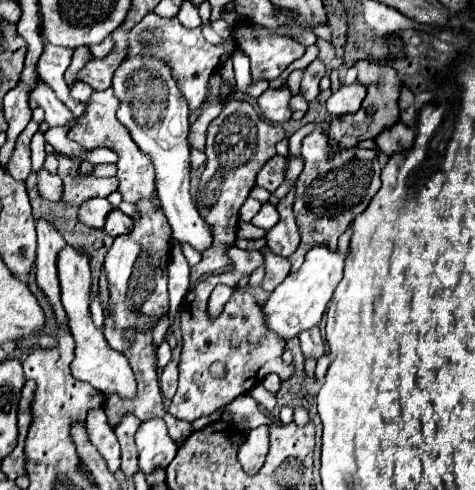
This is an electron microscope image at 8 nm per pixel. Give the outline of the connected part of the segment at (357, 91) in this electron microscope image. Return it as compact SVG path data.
M351 84L351 86L341 86L329 100L327 100L327 112L331 116L345 116L345 114L355 114L361 108L361 102L365 98L365 86L361 84Z

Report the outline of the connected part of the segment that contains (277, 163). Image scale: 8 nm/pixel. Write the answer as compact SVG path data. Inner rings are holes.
M273 156L257 174L257 186L267 188L269 192L275 192L283 180L285 180L285 170L287 170L287 158L283 156Z

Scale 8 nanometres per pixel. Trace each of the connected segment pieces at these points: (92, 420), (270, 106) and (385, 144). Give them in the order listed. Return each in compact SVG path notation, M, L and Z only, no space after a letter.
M103 408L89 412L85 428L87 428L87 436L91 438L91 444L99 450L99 454L107 462L109 472L117 474L121 470L121 450L119 450L119 442L115 440L113 428L107 424L107 416Z
M287 86L283 88L269 88L265 90L259 98L257 98L257 104L263 112L263 116L267 118L267 121L274 123L283 123L288 121L292 112L289 108L289 100L291 100L291 90Z
M397 122L393 124L391 128L385 128L377 138L375 138L375 144L379 146L379 150L387 156L395 154L395 152L401 152L405 148L411 148L415 140L415 130L407 128L405 124Z

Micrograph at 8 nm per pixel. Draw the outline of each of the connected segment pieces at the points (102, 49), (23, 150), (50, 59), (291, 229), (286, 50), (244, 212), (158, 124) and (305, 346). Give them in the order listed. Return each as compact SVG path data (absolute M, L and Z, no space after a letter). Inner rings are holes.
M107 36L101 44L89 46L89 50L91 50L91 54L93 54L95 58L103 58L103 56L107 56L107 54L111 52L111 48L115 48L115 40L113 40L113 36Z
M29 122L29 126L17 138L13 156L11 156L9 164L7 164L7 172L15 180L23 180L25 182L29 172L31 172L31 148L29 148L29 142L31 142L31 136L37 132L37 128L39 126L35 122Z
M45 44L43 54L37 60L35 72L39 78L43 78L61 98L61 102L73 112L73 116L81 116L83 114L83 102L77 102L73 98L69 98L69 86L63 80L63 72L67 70L69 62L71 62L73 50L71 48L61 48L61 46L53 46L53 44Z
M295 184L291 186L289 194L277 204L277 212L279 212L279 222L267 232L267 246L271 248L273 254L279 256L291 256L297 246L299 246L299 230L295 224L295 216L293 216L293 196L295 196Z
M259 30L255 36L243 36L239 48L251 58L251 74L255 80L275 80L305 52L299 42L273 30Z
M247 198L245 204L241 206L241 212L239 212L241 220L243 220L243 222L251 222L251 218L259 212L259 208L261 208L261 202L257 202L257 200L253 200L253 198Z
M141 56L123 60L113 74L113 90L121 102L117 118L129 128L137 146L151 156L159 202L173 228L173 238L191 244L197 252L205 252L211 246L211 226L199 216L189 194L189 106L185 96L179 92L163 62Z
M311 328L311 330L301 332L299 340L301 340L301 352L305 358L319 360L325 354L325 342L321 338L319 328Z

